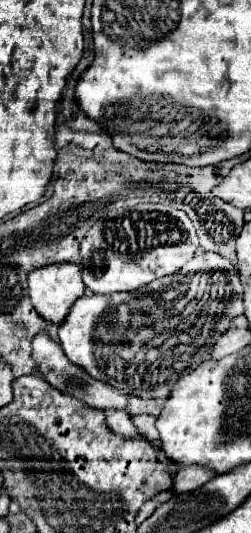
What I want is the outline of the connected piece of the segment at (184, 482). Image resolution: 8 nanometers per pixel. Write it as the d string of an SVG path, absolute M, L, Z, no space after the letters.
M187 465L181 467L179 473L175 475L173 489L175 493L185 493L185 491L195 491L207 481L217 477L217 473L209 473L209 469L201 469L201 465Z

